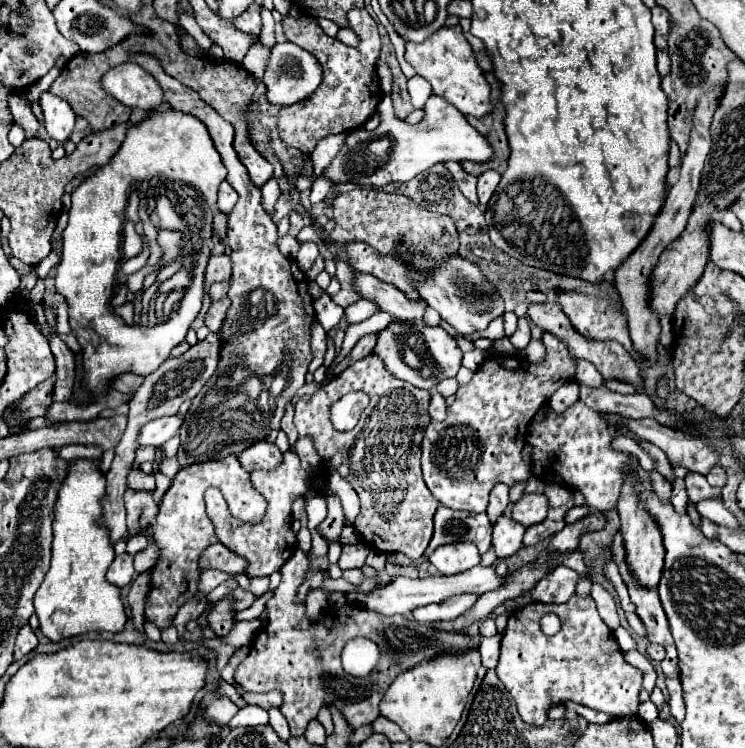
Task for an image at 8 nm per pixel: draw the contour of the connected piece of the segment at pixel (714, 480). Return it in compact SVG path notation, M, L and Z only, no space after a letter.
M713 465L711 471L707 473L707 481L711 487L717 487L717 489L723 489L725 483L727 483L727 471L719 465Z

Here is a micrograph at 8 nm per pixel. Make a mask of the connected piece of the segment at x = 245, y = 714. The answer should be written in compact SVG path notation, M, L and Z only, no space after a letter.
M245 705L237 717L231 719L231 725L228 725L223 730L233 729L233 727L257 727L257 725L265 725L269 721L267 711L259 705Z

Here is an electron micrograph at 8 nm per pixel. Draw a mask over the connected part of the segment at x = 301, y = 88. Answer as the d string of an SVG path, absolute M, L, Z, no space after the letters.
M291 41L285 43L277 43L271 51L271 59L263 77L263 83L267 85L267 99L271 103L279 103L279 105L291 105L297 101L307 99L323 81L323 69L321 63L305 49L293 45Z

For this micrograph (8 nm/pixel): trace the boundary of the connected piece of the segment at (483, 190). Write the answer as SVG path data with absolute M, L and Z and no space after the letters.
M485 171L479 175L479 183L477 183L477 195L479 195L479 207L487 207L489 199L493 197L497 185L499 185L501 175L497 171Z

